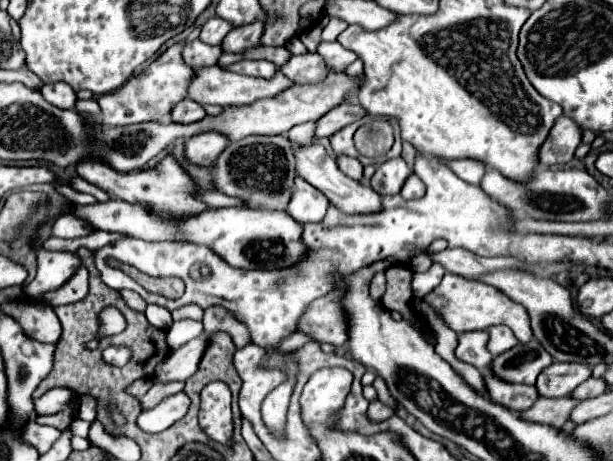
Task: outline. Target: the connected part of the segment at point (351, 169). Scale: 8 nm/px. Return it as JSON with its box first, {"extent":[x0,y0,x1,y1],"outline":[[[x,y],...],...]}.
{"extent":[338,156,364,182],"outline":[[[340,156],[340,158],[338,158],[338,166],[340,166],[340,170],[342,170],[346,176],[362,182],[362,178],[364,178],[364,166],[362,166],[358,160],[348,158],[348,156]]]}

